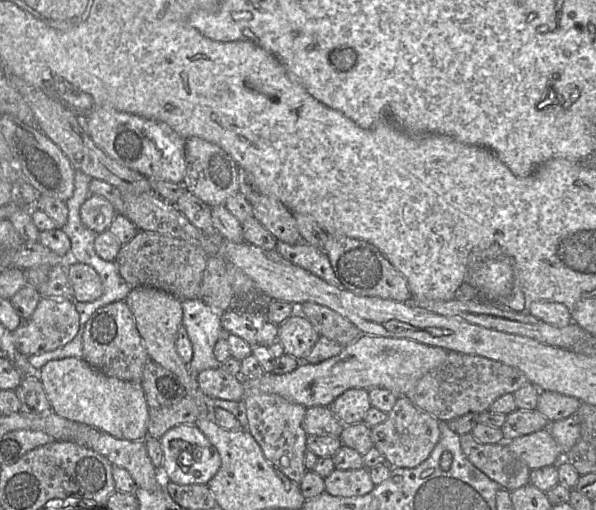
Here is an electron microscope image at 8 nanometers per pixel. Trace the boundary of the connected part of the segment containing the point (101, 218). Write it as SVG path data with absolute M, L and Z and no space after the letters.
M91 194L80 208L82 223L97 234L109 229L116 214L113 204L98 194Z

